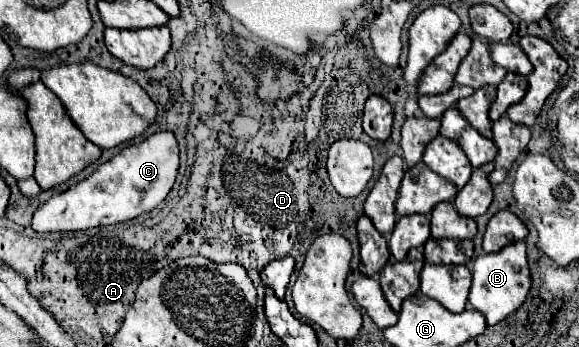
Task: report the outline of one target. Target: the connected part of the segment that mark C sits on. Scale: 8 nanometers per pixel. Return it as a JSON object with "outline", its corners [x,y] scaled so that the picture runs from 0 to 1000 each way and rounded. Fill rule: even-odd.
{"outline":[[[271,380],[244,415],[230,415],[174,473],[154,513],[123,536],[109,559],[88,565],[57,622],[57,663],[133,669],[164,651],[188,651],[237,628],[264,605],[295,553],[309,490],[309,421],[299,380]]]}

